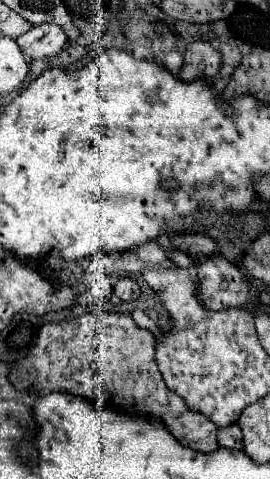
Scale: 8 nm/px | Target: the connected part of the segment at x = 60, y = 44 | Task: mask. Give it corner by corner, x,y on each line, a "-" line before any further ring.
41,24
19,36
17,44
31,60
39,60
45,56
57,56
65,48
67,36
55,24

